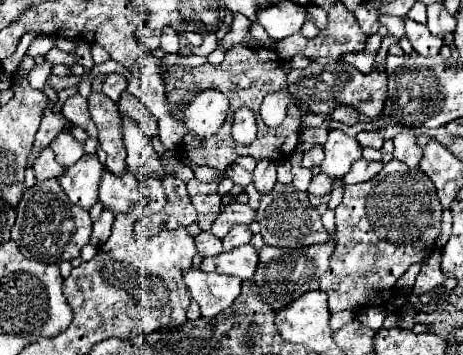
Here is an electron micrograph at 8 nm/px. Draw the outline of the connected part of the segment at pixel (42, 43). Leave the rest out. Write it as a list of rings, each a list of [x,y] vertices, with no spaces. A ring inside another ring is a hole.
[[[41,35],[35,38],[27,49],[27,55],[37,57],[37,55],[47,55],[55,47],[55,38],[52,36]]]

